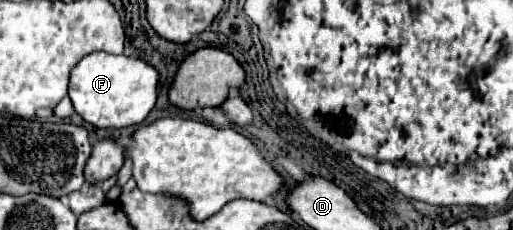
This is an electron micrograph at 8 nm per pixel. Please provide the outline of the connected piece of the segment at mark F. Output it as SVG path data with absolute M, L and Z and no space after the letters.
M92 53L82 57L70 73L68 97L72 99L74 111L90 125L100 129L120 129L142 123L156 103L158 71L136 57Z

